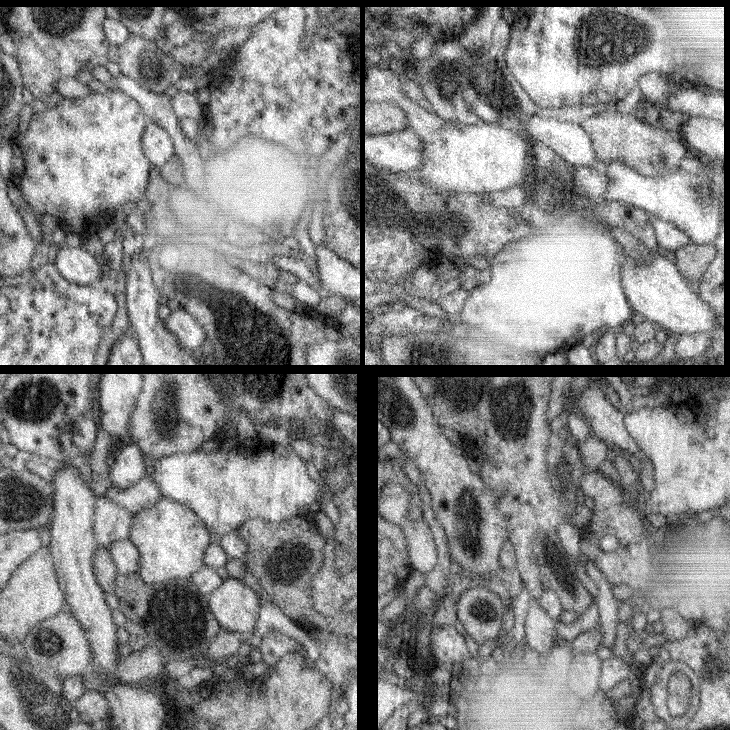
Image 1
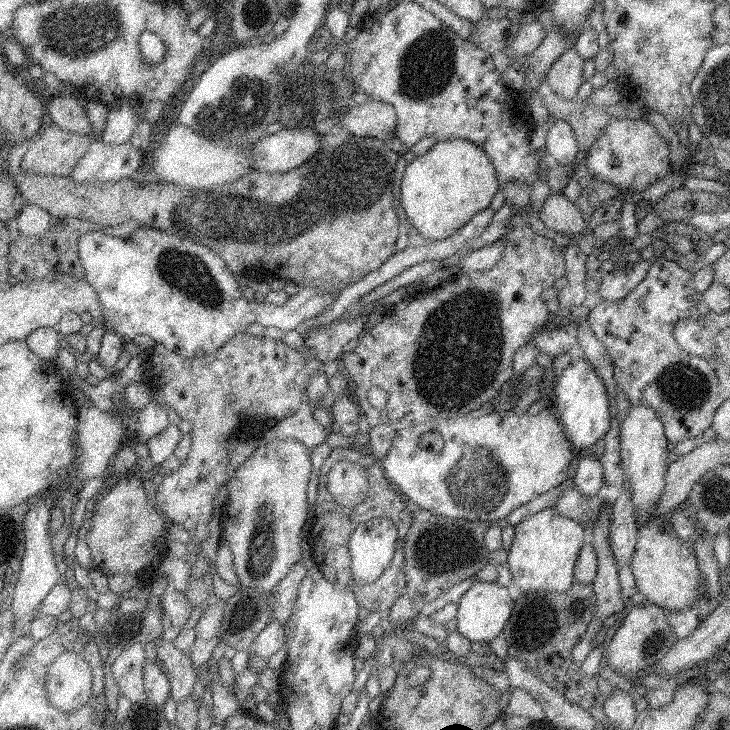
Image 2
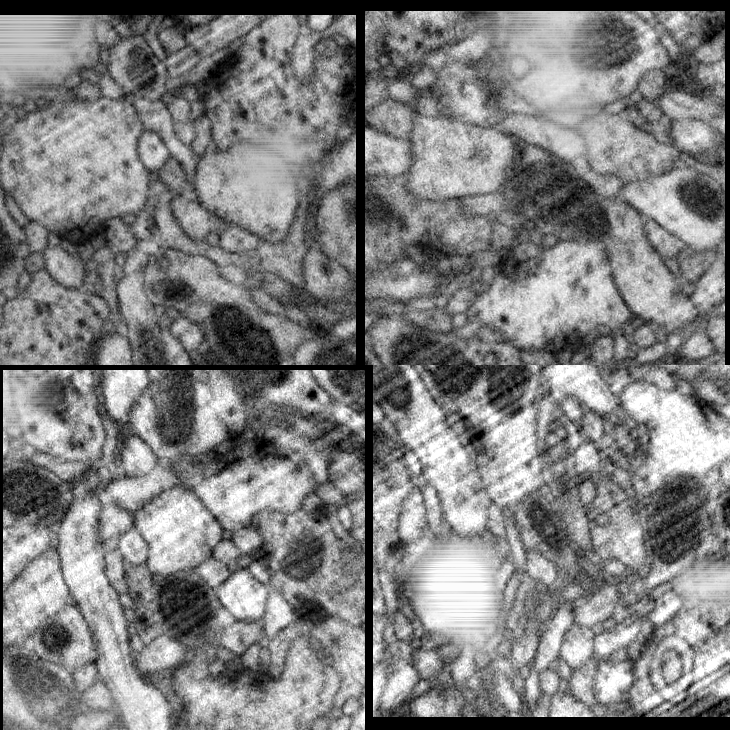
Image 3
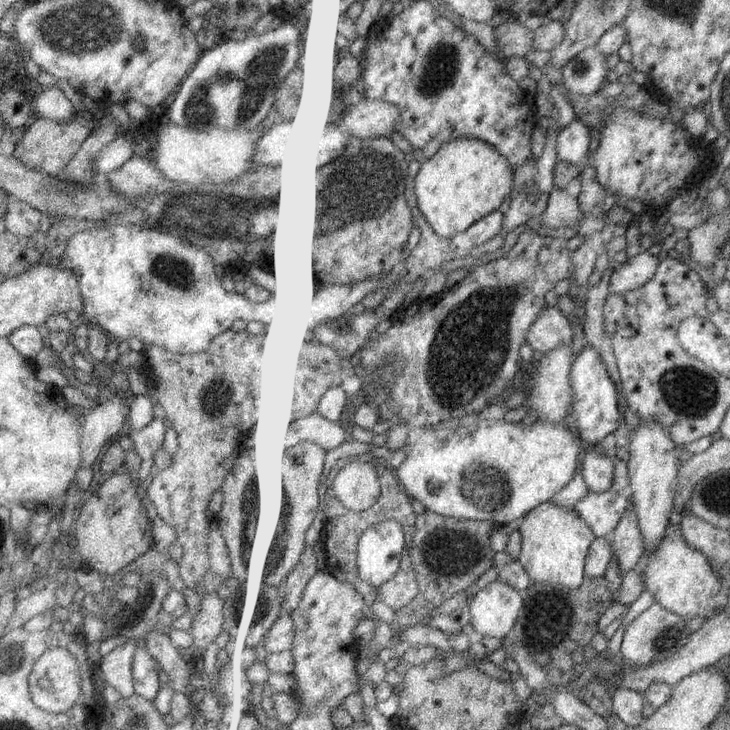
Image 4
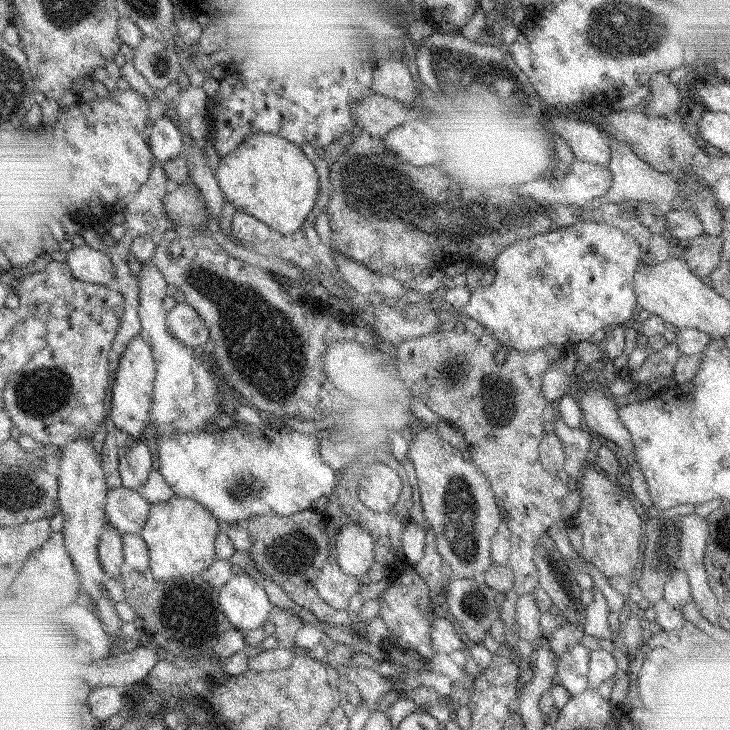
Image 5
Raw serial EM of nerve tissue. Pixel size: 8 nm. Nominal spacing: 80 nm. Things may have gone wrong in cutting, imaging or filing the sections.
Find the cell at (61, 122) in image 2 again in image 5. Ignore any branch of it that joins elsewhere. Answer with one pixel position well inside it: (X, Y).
(664, 101)

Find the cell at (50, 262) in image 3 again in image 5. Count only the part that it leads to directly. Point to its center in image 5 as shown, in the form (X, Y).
(91, 266)

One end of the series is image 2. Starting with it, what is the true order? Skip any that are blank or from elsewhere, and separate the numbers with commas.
2, 4, 5, 1, 3

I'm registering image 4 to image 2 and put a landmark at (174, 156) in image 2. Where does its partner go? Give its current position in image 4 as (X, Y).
(159, 154)

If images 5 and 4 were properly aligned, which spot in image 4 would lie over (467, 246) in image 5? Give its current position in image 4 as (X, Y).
(243, 243)

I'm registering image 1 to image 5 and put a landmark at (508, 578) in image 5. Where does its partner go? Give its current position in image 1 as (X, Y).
(520, 589)

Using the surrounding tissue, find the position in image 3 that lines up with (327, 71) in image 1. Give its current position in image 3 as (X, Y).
(323, 79)

